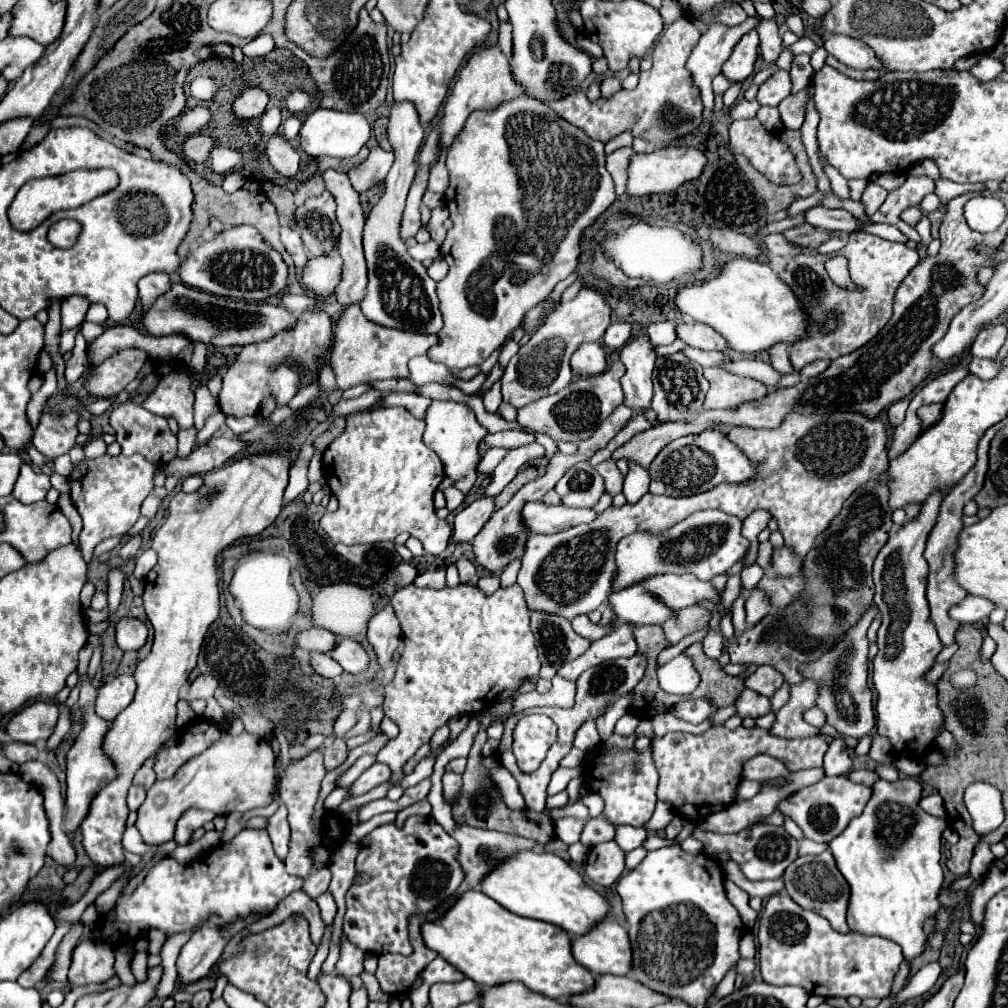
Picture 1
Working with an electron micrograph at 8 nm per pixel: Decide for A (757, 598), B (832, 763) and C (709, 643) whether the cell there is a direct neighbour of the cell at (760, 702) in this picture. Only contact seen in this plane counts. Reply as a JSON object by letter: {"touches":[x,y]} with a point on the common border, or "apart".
{"A":"apart","B":"apart","C":"apart"}

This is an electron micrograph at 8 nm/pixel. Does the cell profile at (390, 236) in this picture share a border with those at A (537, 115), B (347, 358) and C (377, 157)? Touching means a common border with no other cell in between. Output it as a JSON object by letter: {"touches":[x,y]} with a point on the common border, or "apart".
{"A":{"touches":[439,308]},"B":{"touches":[392,327]},"C":{"touches":[390,167]}}

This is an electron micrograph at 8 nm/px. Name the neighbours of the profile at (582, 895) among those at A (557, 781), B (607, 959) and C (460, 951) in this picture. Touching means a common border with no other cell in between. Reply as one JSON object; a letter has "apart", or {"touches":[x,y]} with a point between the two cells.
{"A":"apart","B":{"touches":[589,930]},"C":{"touches":[524,916]}}

